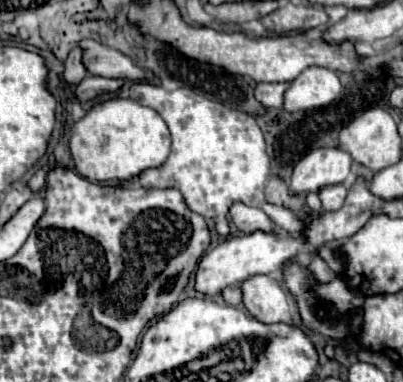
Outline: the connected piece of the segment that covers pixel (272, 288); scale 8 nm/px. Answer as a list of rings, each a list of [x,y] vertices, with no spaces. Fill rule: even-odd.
[[[257,276],[243,282],[243,304],[249,314],[263,324],[287,324],[293,326],[287,294],[281,282],[271,276]]]

